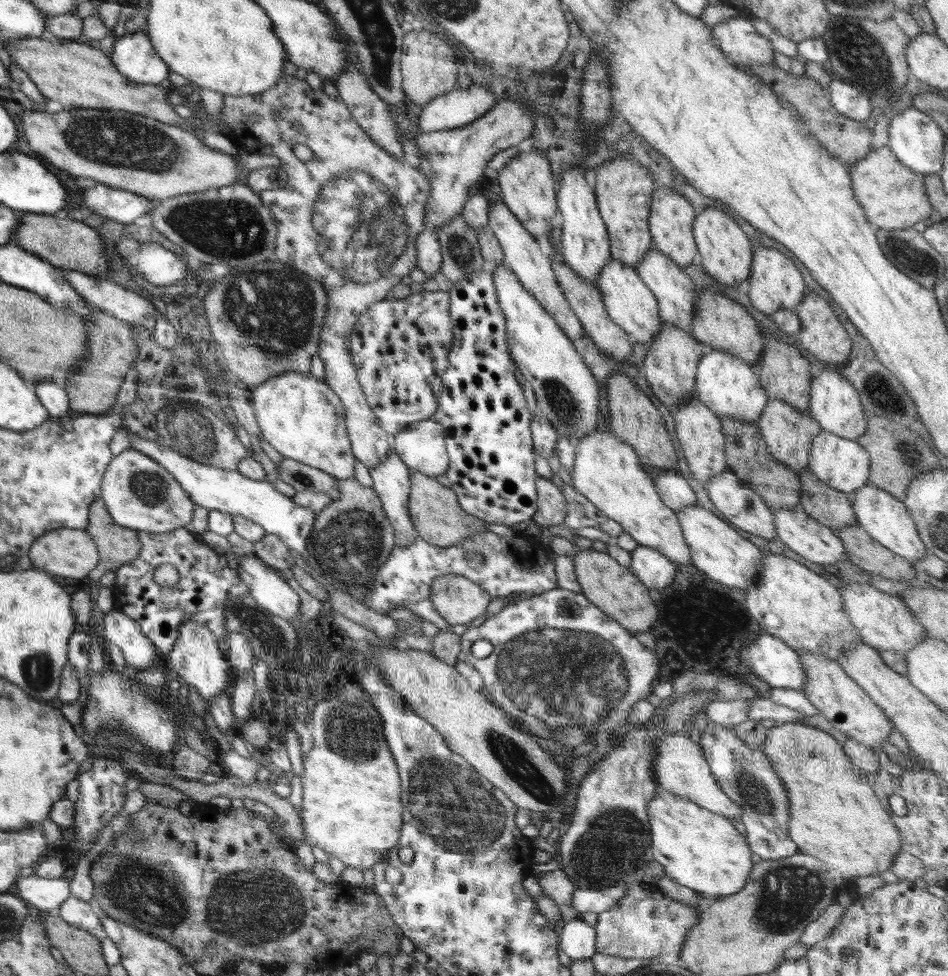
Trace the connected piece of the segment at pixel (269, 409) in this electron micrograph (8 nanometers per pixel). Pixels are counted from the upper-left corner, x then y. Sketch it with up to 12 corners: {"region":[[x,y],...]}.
{"region":[[284,373],[252,388],[276,452],[355,478],[345,408],[324,380]]}

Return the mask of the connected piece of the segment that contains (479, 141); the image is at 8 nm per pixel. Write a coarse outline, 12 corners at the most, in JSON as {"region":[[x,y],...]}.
{"region":[[534,109],[481,118],[415,138],[430,179],[424,228],[460,215],[488,162],[526,146]]}

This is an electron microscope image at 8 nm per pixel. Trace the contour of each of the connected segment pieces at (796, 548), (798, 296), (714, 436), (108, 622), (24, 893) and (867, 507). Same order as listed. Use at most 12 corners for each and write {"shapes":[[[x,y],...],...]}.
{"shapes":[[[800,503],[774,510],[777,538],[818,565],[846,558],[841,538]],[[754,252],[752,306],[770,315],[799,305],[807,288],[792,259]],[[696,396],[672,410],[696,482],[730,470],[717,414]],[[123,612],[104,614],[104,638],[129,669],[152,665],[159,650]],[[19,875],[12,890],[38,914],[70,897],[66,876]],[[871,483],[853,511],[882,546],[914,564],[926,557],[903,501]]]}

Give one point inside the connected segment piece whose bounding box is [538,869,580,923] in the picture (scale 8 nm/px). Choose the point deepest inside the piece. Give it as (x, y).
(555, 884)

